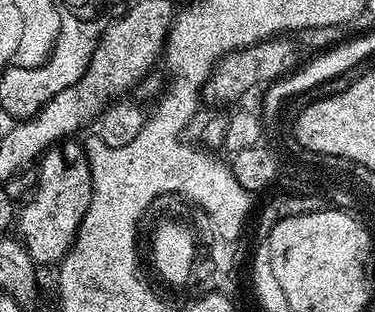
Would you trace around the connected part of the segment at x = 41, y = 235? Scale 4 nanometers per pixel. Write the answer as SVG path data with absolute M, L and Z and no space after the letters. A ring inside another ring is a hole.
M61 140L48 147L38 162L36 185L27 195L25 206L21 205L18 210L18 234L37 267L55 267L64 261L91 203L92 173L84 142Z

